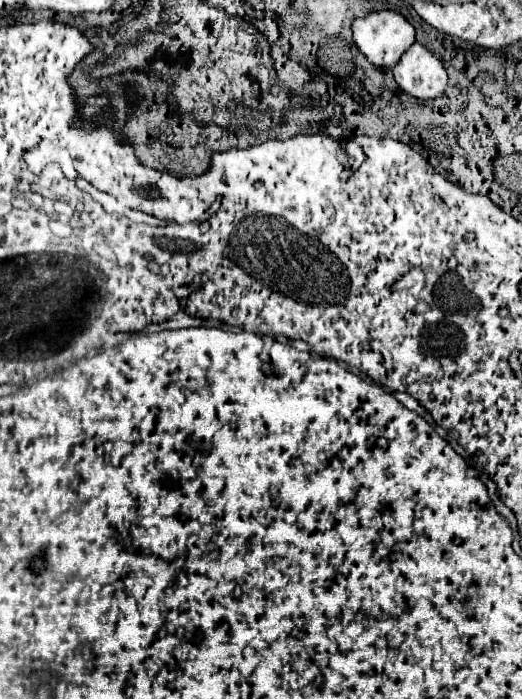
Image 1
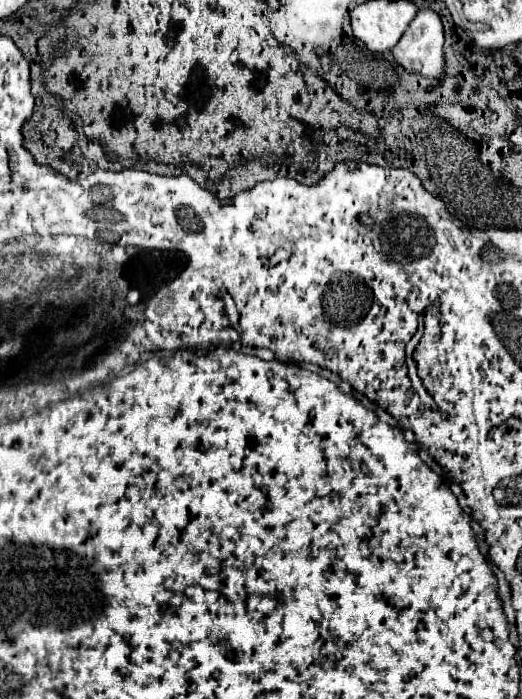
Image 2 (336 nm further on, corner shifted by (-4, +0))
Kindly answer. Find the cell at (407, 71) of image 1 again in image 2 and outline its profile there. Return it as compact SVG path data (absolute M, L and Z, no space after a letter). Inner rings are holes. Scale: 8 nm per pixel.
M422 9L392 53L396 63L402 65L408 73L442 79L446 59L444 31L438 13L432 9Z

